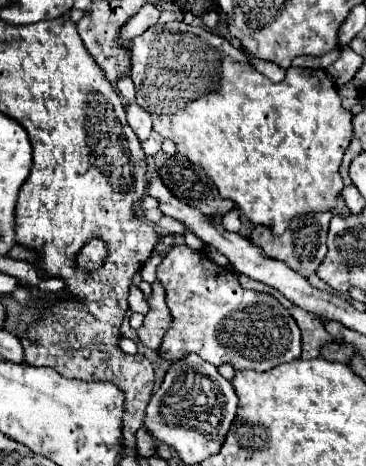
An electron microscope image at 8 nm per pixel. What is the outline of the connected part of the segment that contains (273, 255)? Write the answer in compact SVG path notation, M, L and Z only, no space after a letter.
M312 213L312 215L298 217L298 219L294 219L290 223L288 231L284 231L284 235L280 235L280 237L274 237L268 227L252 227L250 239L270 259L284 261L290 269L294 269L302 277L310 277L310 275L316 275L316 267L320 267L320 263L324 261L324 255L326 255L326 235L328 235L330 219L332 219L330 213Z

